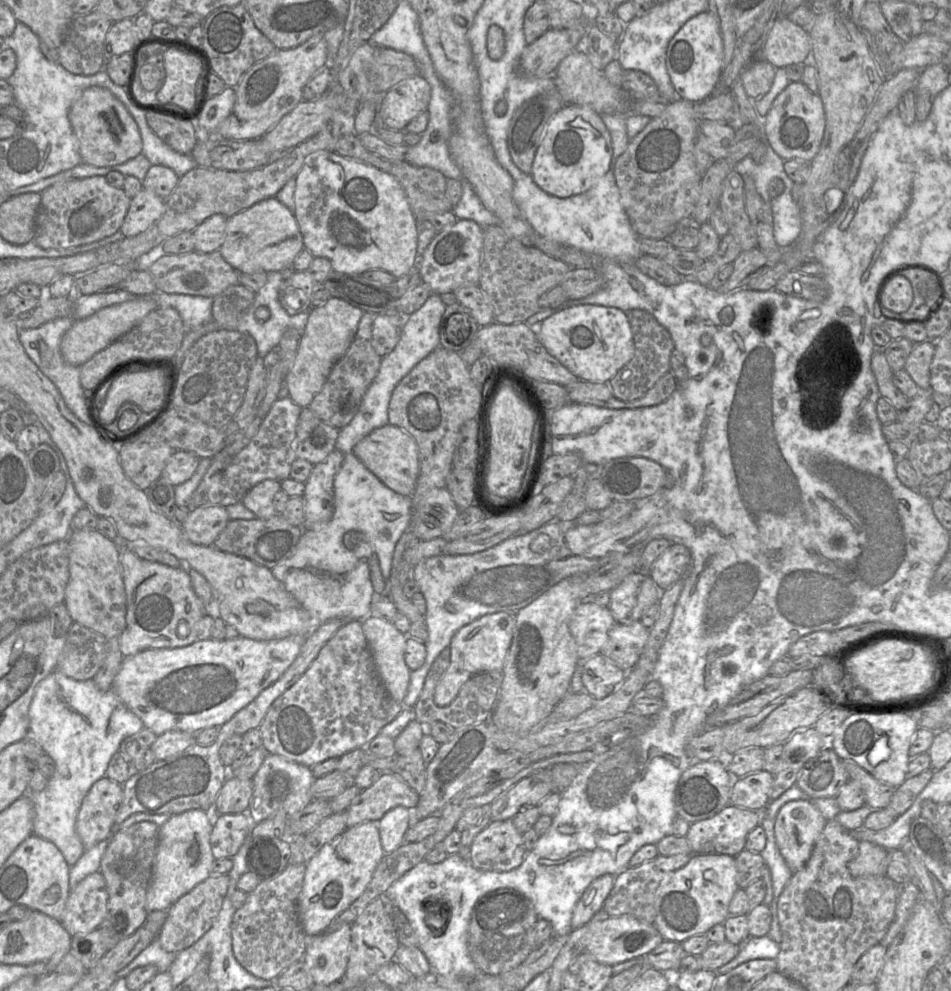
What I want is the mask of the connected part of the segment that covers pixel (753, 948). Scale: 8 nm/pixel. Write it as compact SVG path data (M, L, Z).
M768 935L764 937L749 937L740 946L739 953L729 963L714 970L717 975L730 972L737 966L755 959L775 959L780 952L780 944L772 940Z

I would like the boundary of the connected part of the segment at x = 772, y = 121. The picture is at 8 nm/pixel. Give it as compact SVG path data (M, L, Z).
M801 81L790 82L775 98L764 118L768 143L784 160L811 162L820 149L826 126L826 116L820 96Z

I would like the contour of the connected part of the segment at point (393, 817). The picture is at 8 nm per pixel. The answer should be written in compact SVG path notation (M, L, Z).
M404 806L392 808L378 821L381 845L385 853L396 850L404 843L409 827L410 812Z

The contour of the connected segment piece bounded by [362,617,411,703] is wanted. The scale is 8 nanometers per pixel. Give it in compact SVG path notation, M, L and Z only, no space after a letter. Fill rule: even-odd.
M378 617L363 619L362 628L386 691L402 703L411 673L404 660L407 633L402 634L392 622Z

